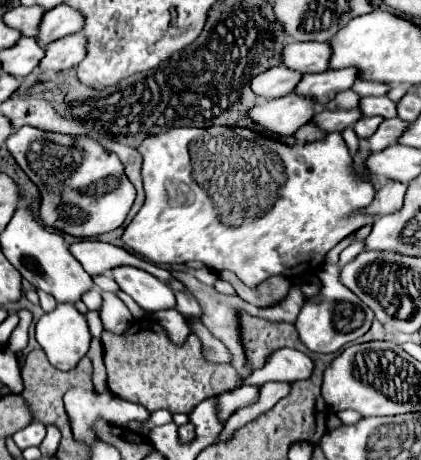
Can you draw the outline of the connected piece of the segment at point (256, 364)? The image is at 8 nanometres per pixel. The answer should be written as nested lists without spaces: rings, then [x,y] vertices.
[[[239,312],[239,332],[249,370],[263,368],[267,356],[281,346],[291,346],[303,354],[307,352],[299,342],[295,326],[289,322],[269,322],[249,316],[247,312]]]

